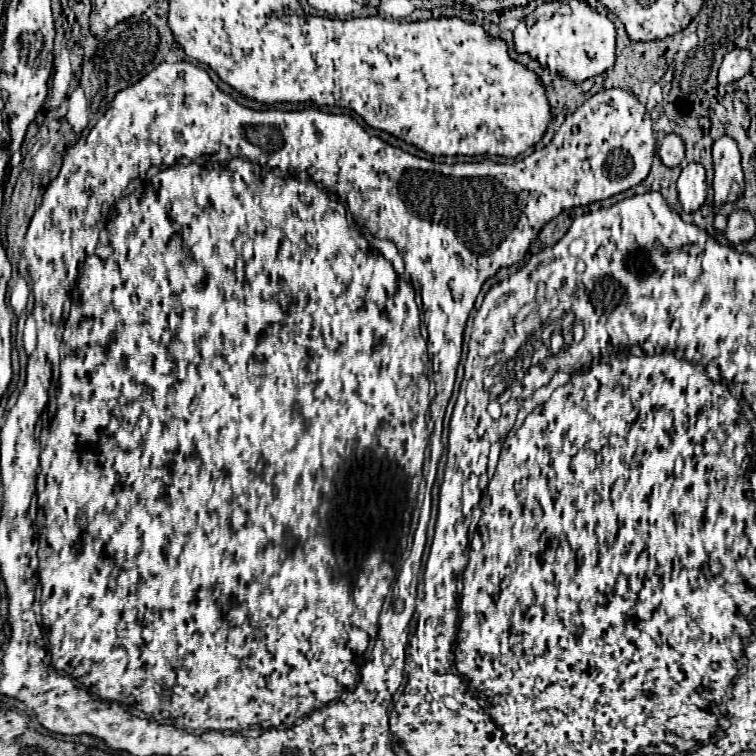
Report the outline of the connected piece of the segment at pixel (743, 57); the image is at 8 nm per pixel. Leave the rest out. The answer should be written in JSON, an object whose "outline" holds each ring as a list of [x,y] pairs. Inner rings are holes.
{"outline":[[[734,49],[734,51],[726,53],[724,61],[720,65],[720,71],[718,71],[718,81],[722,85],[738,81],[740,77],[744,77],[750,71],[752,59],[754,57],[752,57],[752,53],[748,49]]]}

